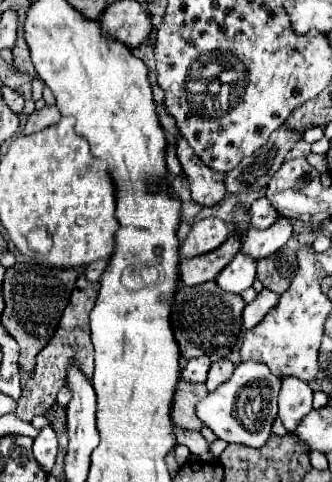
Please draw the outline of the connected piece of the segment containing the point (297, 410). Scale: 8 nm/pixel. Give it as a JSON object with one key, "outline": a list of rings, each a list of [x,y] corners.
{"outline":[[[284,377],[282,389],[278,397],[278,417],[282,419],[284,427],[288,431],[294,431],[300,423],[300,419],[312,411],[312,389],[306,381]]]}

